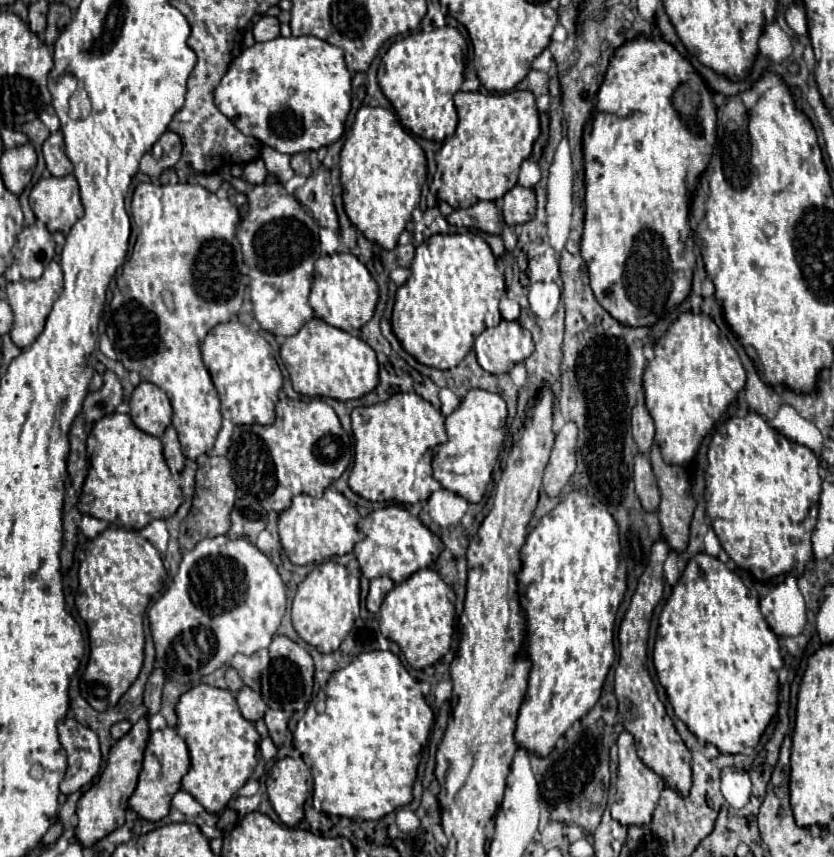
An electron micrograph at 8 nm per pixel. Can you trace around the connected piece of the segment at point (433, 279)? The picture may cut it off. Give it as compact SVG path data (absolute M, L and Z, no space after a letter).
M477 232L435 234L421 246L417 246L411 264L411 276L407 284L397 290L391 318L393 332L399 338L401 346L421 364L439 370L451 370L471 352L477 334L481 334L485 328L495 327L500 323L502 317L499 300L505 292L505 278L499 272L497 260L481 234Z

